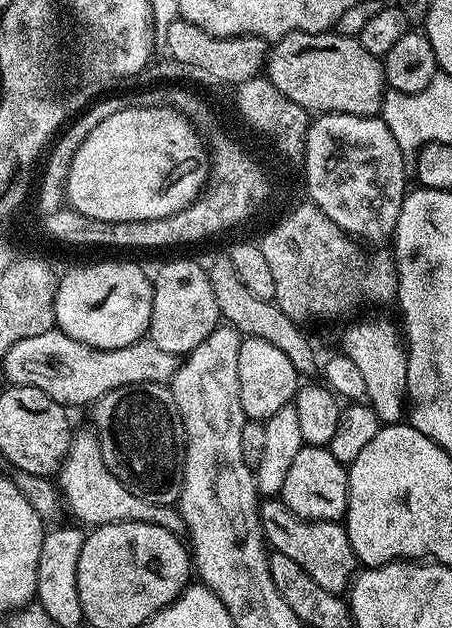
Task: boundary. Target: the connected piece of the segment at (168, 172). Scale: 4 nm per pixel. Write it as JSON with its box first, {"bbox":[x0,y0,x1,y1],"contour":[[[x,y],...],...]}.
{"bbox":[65,104,211,221],"contour":[[[165,104],[128,108],[109,115],[84,139],[67,171],[65,200],[69,208],[104,221],[142,221],[160,219],[184,211],[211,179],[211,154],[185,112]]]}

